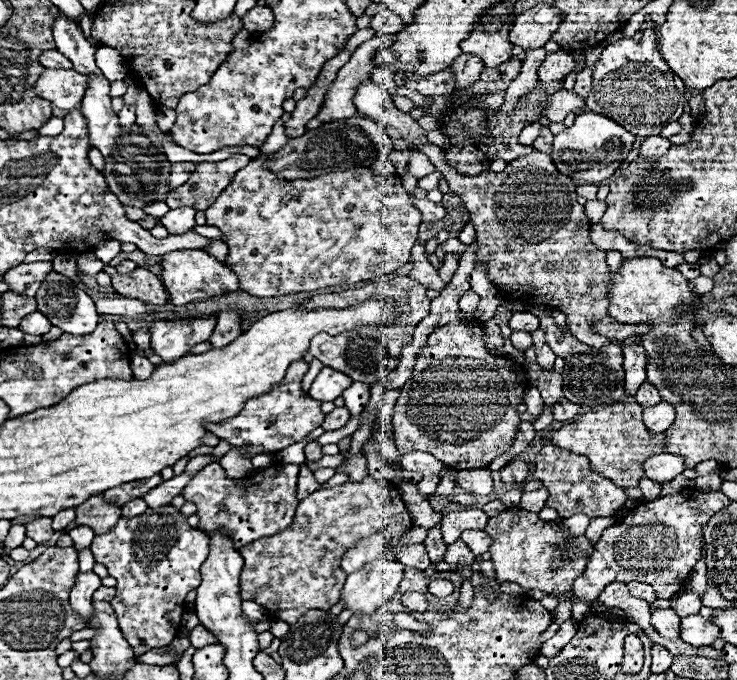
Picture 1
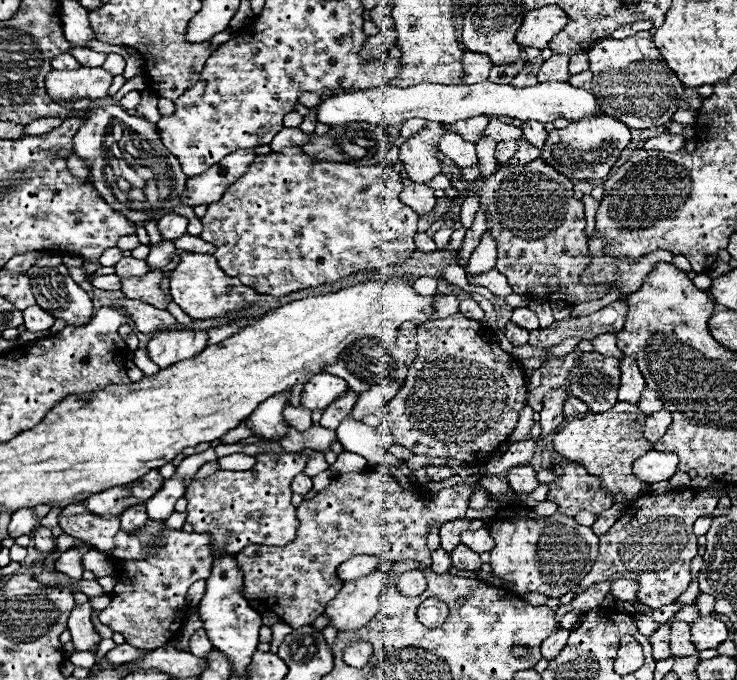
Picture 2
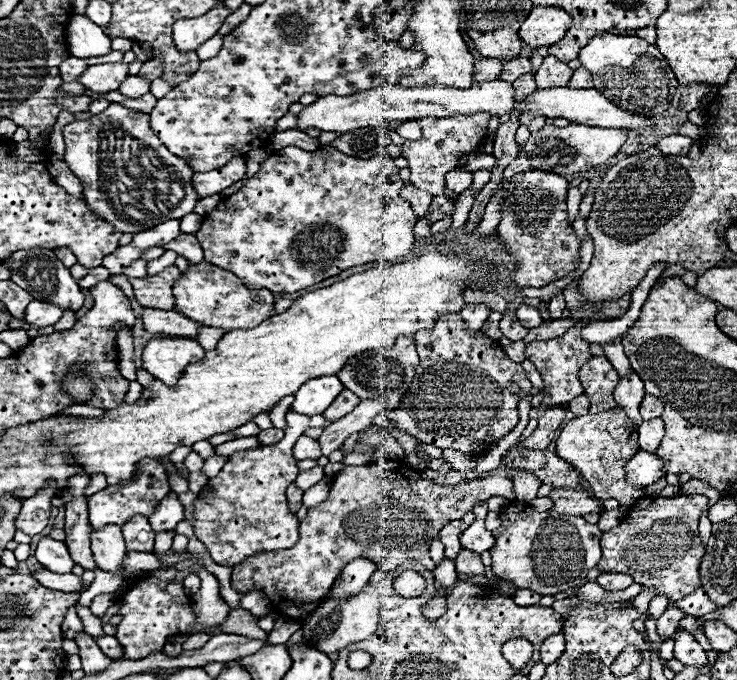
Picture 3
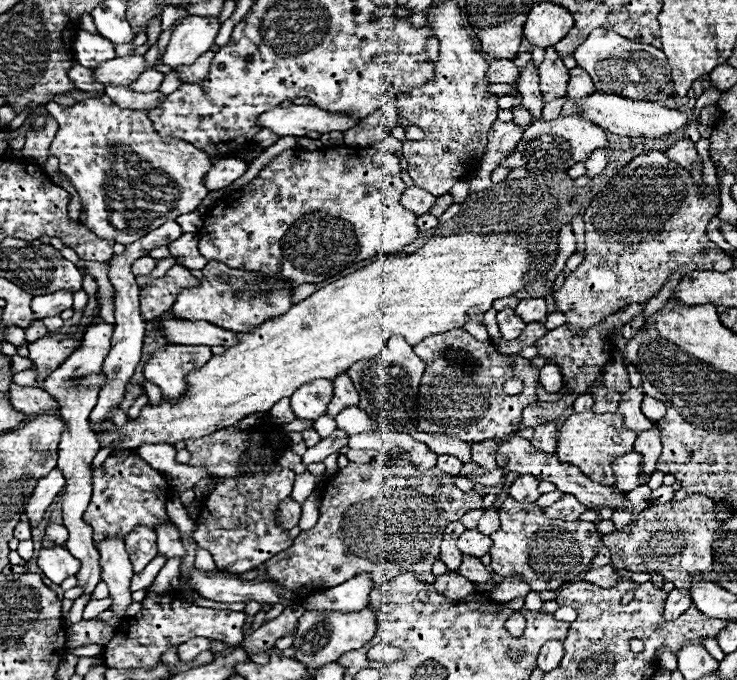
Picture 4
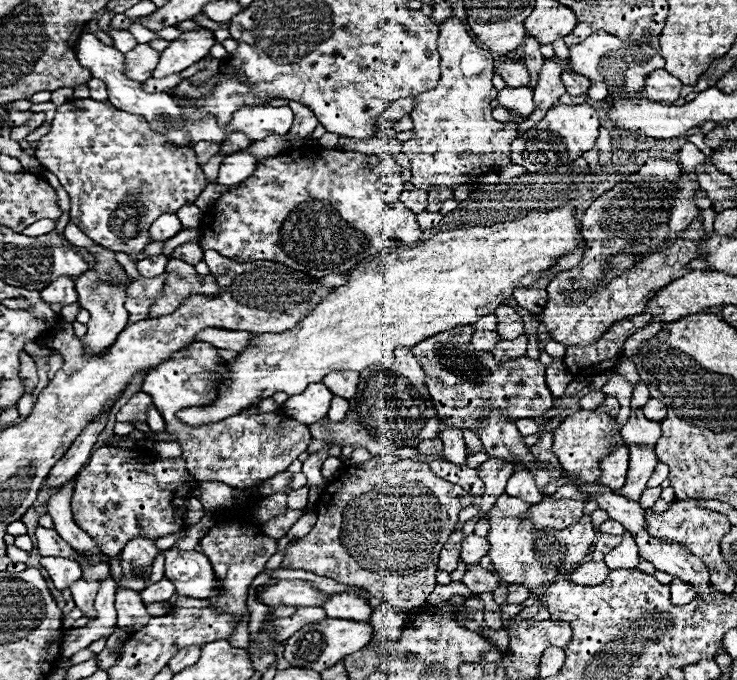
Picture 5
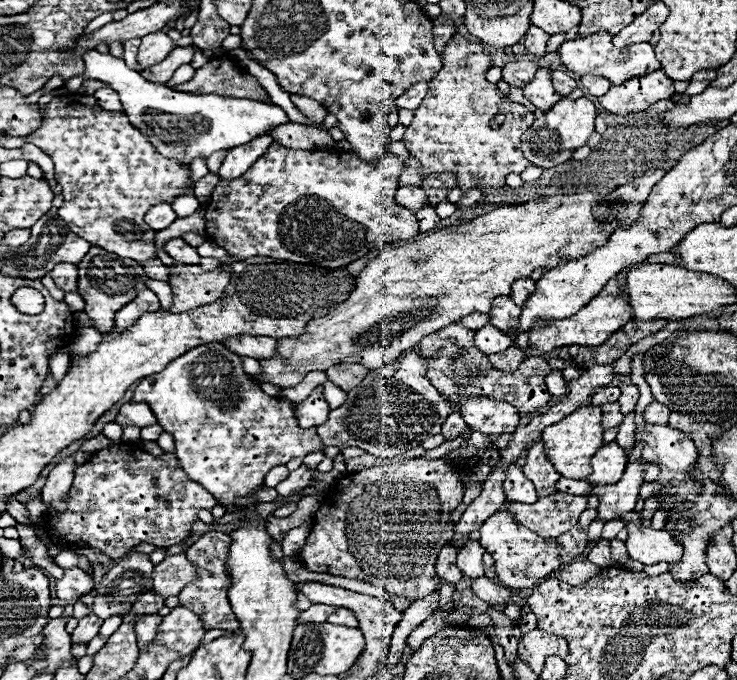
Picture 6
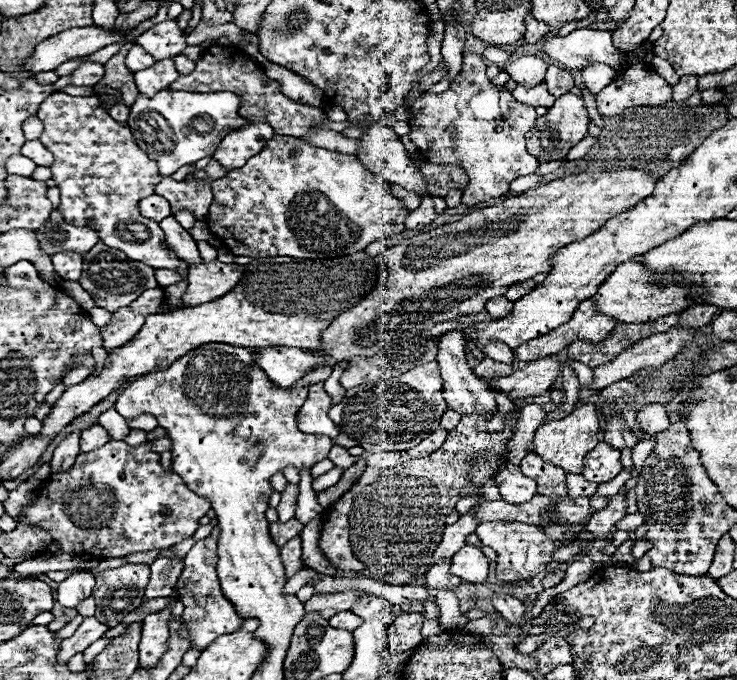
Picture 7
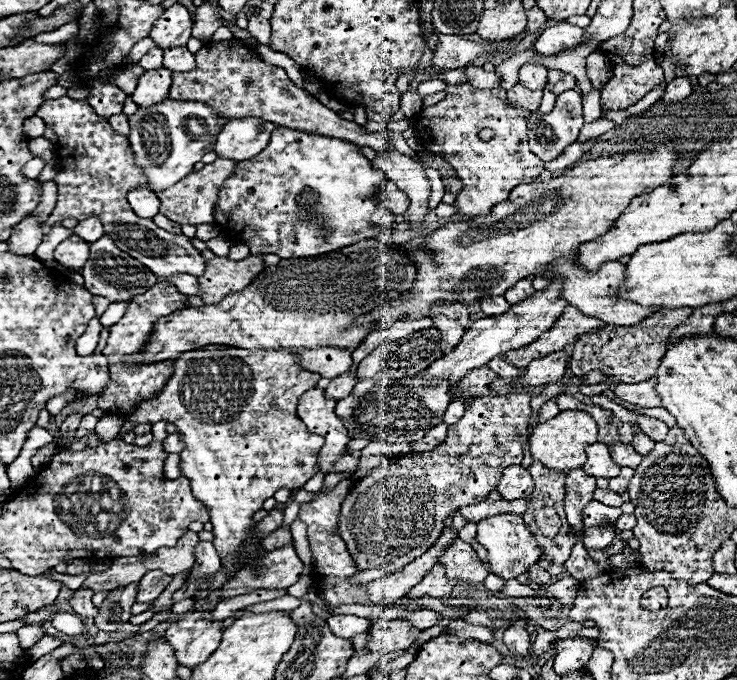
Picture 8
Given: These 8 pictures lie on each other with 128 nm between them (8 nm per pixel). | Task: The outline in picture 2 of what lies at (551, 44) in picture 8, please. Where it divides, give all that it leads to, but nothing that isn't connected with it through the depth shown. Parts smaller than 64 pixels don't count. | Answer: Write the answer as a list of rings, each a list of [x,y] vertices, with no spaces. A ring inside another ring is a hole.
[[[636,32],[634,36],[624,38],[624,40],[598,38],[596,44],[586,54],[590,62],[590,72],[594,74],[592,94],[600,98],[600,108],[606,112],[606,116],[618,118],[626,122],[630,128],[638,128],[638,130],[660,126],[672,120],[672,116],[678,110],[678,100],[682,96],[682,82],[676,78],[672,70],[668,70],[664,58],[660,56],[658,48],[652,42],[650,32]]]

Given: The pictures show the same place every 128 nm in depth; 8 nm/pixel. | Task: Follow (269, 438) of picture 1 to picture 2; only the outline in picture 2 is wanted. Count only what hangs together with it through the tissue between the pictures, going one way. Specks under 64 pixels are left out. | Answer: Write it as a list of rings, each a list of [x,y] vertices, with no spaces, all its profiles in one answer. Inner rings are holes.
[[[276,394],[264,402],[260,402],[260,406],[252,412],[252,418],[246,418],[246,422],[254,428],[254,434],[262,436],[262,438],[282,438],[288,424],[282,418],[282,410],[288,402],[288,394]]]

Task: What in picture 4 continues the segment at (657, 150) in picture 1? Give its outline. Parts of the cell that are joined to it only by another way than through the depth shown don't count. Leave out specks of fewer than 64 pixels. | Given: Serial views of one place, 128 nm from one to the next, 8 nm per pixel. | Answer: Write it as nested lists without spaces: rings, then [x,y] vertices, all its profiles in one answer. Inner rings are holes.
[[[684,138],[676,140],[676,144],[666,150],[666,154],[668,154],[670,160],[678,162],[682,168],[686,168],[686,170],[690,170],[690,172],[692,172],[692,170],[696,168],[696,164],[700,162],[700,156],[698,156],[698,152],[696,152],[696,148],[694,148],[694,142],[688,142],[688,140],[684,140]]]

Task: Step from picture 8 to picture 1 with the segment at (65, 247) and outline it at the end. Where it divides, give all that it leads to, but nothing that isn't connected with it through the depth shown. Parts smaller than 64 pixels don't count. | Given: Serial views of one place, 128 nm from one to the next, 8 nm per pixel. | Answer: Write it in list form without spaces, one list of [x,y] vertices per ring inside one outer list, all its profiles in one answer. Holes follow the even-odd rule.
[[[38,310],[24,316],[22,322],[20,322],[20,330],[26,332],[26,334],[36,334],[36,336],[42,336],[46,334],[48,330],[52,328],[52,324],[48,322],[48,318],[44,318],[44,314],[40,314]]]

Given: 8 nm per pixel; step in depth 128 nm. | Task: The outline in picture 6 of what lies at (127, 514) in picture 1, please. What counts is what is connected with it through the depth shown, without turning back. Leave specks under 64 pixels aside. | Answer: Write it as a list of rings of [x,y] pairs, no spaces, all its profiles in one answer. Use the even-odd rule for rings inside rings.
[[[132,554],[112,566],[94,588],[94,614],[102,620],[120,616],[140,594],[152,590],[152,570],[148,554]]]

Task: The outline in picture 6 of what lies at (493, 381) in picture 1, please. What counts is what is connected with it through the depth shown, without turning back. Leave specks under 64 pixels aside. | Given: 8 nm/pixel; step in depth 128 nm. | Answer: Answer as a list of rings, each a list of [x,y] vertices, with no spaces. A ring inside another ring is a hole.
[[[450,324],[444,330],[424,338],[420,342],[420,354],[430,364],[428,378],[452,404],[456,404],[458,396],[464,396],[464,394],[484,394],[488,398],[500,398],[500,400],[510,402],[518,412],[534,412],[536,408],[546,406],[546,402],[552,398],[544,382],[546,376],[552,372],[552,368],[548,366],[544,358],[530,356],[512,374],[484,366],[482,360],[486,360],[488,364],[488,358],[484,358],[480,350],[476,350],[474,332],[460,324]]]

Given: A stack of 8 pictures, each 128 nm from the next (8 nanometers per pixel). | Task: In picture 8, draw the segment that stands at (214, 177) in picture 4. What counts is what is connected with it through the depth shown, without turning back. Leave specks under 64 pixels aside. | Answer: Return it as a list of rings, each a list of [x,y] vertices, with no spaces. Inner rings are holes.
[[[262,118],[228,120],[218,134],[214,150],[220,158],[236,158],[236,162],[248,160],[268,146],[274,128],[276,124]]]

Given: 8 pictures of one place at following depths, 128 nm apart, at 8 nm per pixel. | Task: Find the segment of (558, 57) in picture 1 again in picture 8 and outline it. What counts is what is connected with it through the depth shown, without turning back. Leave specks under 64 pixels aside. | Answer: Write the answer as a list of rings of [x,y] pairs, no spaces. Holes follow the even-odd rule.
[[[520,84],[512,86],[506,92],[506,102],[510,106],[518,106],[518,108],[524,108],[524,110],[538,110],[540,100],[542,100],[542,90],[528,90]]]

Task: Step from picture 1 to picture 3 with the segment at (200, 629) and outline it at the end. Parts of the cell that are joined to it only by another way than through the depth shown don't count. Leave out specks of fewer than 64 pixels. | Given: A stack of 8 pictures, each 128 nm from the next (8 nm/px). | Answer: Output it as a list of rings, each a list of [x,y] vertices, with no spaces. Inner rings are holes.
[[[194,634],[194,636],[190,636],[184,644],[182,644],[182,650],[200,650],[202,646],[204,646],[204,642],[208,642],[208,634]]]

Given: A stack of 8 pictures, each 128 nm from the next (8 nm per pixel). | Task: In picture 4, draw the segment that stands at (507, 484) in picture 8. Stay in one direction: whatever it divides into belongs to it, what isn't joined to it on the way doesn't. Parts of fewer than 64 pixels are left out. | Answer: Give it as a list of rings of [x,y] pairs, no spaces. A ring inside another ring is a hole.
[[[522,474],[514,480],[514,484],[510,486],[510,492],[508,492],[510,498],[518,500],[518,502],[536,502],[540,498],[540,492],[538,492],[538,480],[532,478],[530,474]]]

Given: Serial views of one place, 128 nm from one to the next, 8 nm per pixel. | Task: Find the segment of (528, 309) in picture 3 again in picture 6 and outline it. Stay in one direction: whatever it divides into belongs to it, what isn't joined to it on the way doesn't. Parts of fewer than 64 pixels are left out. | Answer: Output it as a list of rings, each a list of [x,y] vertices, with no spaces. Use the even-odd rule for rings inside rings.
[[[522,278],[522,280],[516,280],[516,282],[512,284],[512,294],[510,294],[510,298],[512,298],[518,306],[522,306],[522,304],[530,298],[530,294],[534,294],[534,290],[536,290],[536,280],[532,280],[532,278]]]

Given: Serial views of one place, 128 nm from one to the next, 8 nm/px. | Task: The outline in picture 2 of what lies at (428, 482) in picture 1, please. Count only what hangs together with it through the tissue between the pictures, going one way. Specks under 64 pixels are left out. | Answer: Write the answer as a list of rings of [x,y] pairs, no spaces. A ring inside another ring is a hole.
[[[428,466],[428,476],[432,478],[432,482],[440,482],[452,476],[452,470],[448,466]]]

